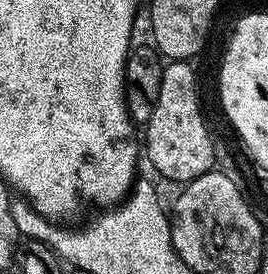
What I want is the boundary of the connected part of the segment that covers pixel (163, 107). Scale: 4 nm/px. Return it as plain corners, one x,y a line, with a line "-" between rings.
164,64
165,72
163,73
163,81
159,85
159,101
155,101
155,113
151,113
148,123
144,124
145,143
143,139
143,151
149,154
148,166
153,171
161,167
161,171
165,171
165,175
173,175
173,179
189,179
189,175
197,175
197,171
205,171
205,167
209,167
209,139
205,139
205,127
201,127
201,115
197,115
197,98
195,98
195,80
193,75
189,75
189,66
175,65
170,67

